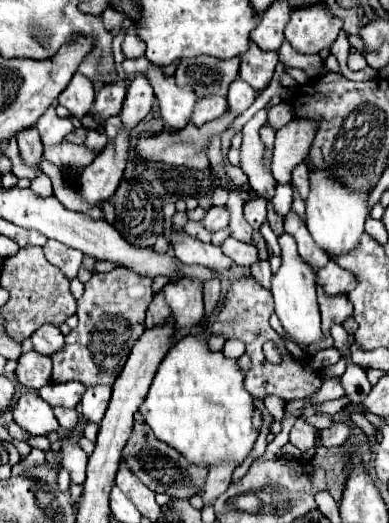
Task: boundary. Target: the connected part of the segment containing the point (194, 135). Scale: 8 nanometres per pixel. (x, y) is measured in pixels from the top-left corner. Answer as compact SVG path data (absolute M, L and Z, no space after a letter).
M226 111L222 117L202 125L202 127L196 127L192 123L188 123L184 129L176 131L176 133L162 133L158 137L150 137L150 139L140 139L138 145L136 145L136 153L140 157L144 157L146 161L162 161L162 163L168 163L168 165L186 165L190 169L208 169L210 163L208 163L208 155L206 155L206 147L210 143L210 137L216 137L220 133L224 133L228 127L230 127L230 121L234 121L236 115L232 111Z

